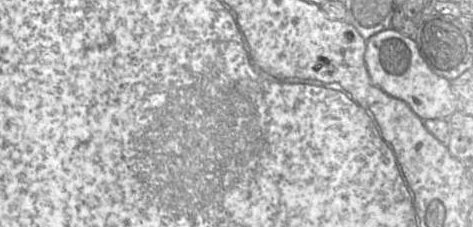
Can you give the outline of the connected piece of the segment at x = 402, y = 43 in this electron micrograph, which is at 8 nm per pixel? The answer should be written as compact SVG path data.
M395 29L381 31L366 41L364 58L373 84L404 101L422 120L448 119L457 110L451 81L428 67L413 38Z

